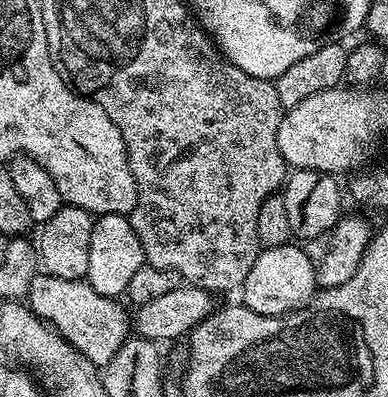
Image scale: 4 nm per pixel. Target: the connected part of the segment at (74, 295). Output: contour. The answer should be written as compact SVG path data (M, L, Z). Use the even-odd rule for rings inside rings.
M48 274L34 276L27 293L27 306L38 318L58 332L83 358L104 366L111 362L125 340L131 336L131 316L120 299L91 290L85 280L55 278Z

